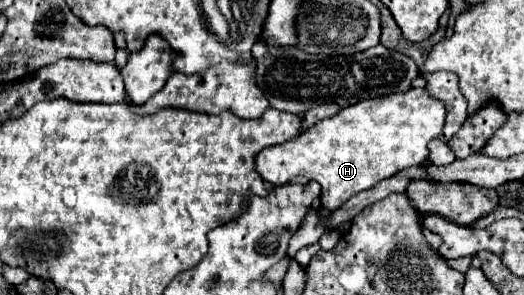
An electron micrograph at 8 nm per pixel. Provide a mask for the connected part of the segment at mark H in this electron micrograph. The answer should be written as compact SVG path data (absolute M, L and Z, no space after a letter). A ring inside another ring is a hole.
M410 88L408 93L392 93L378 99L358 101L350 107L344 107L334 117L322 119L316 125L312 125L308 131L298 135L294 141L286 141L280 145L272 145L262 149L256 155L256 171L262 175L268 183L286 183L292 177L304 175L320 183L322 187L322 205L328 211L336 211L342 207L352 195L372 189L382 179L388 179L396 175L398 171L410 167L410 165L422 165L428 159L428 143L440 135L444 125L446 109L440 99L426 93L425 88Z

